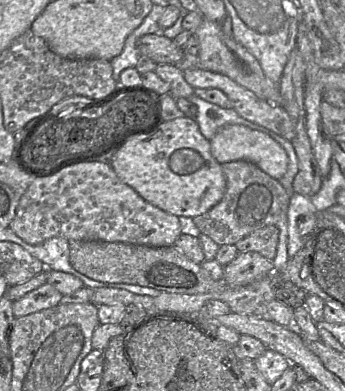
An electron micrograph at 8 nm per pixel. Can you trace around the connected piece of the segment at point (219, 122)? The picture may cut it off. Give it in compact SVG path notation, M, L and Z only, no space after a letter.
M195 93L189 98L197 108L196 123L200 129L201 134L210 141L215 134L224 126L230 124L241 124L251 129L264 131L268 134L271 131L250 123L249 121L240 117L233 108L224 109L215 104L207 102L197 96Z

